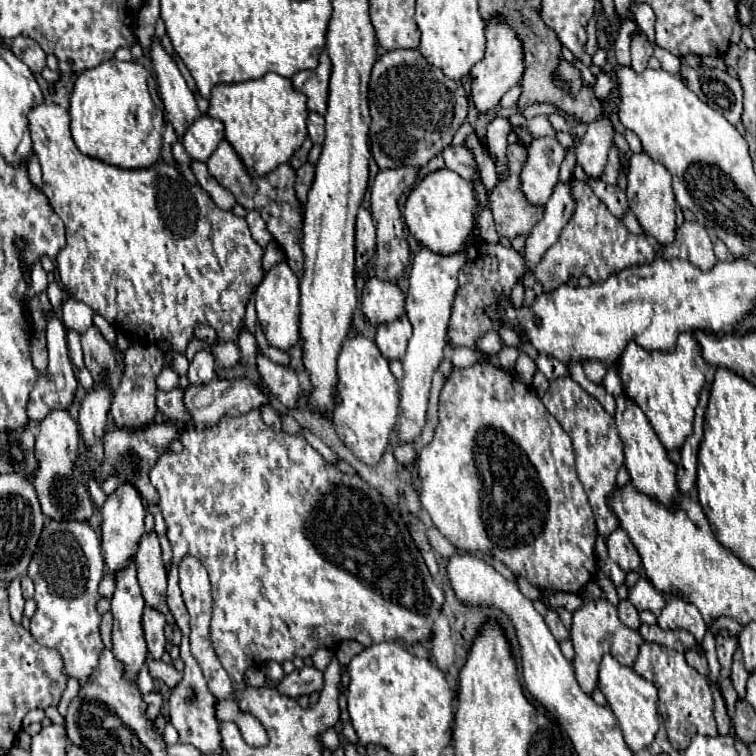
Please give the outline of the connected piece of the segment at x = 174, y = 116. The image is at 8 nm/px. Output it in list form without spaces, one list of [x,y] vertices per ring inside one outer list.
[[[156,37],[152,41],[150,55],[152,55],[152,65],[158,77],[158,87],[160,87],[160,97],[166,109],[166,117],[174,125],[178,137],[184,137],[184,131],[188,131],[188,127],[200,117],[196,99],[192,91],[186,87],[186,81],[180,75],[176,63],[162,49]]]

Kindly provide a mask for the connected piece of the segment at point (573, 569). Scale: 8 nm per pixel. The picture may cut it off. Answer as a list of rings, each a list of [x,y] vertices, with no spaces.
[[[474,363],[472,367],[466,369],[454,369],[452,375],[448,377],[446,385],[442,387],[440,393],[440,405],[438,405],[438,425],[434,429],[434,439],[422,447],[418,453],[418,481],[420,481],[420,503],[422,509],[430,515],[432,523],[436,529],[458,549],[466,553],[484,553],[490,555],[498,561],[502,561],[512,573],[526,577],[532,585],[536,585],[542,591],[568,591],[568,593],[580,593],[582,587],[594,577],[596,573],[596,525],[594,525],[594,515],[588,503],[588,497],[584,493],[584,487],[578,479],[576,463],[574,463],[574,453],[572,453],[572,443],[570,437],[564,433],[564,429],[558,425],[558,421],[548,413],[540,397],[534,393],[532,387],[526,383],[520,383],[516,377],[510,373],[486,363]]]

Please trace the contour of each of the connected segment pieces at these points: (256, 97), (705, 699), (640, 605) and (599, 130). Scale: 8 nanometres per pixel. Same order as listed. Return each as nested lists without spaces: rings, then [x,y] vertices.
[[[266,73],[260,79],[250,79],[234,85],[216,85],[210,97],[210,115],[224,123],[226,141],[236,149],[250,175],[266,175],[278,165],[288,163],[292,153],[306,139],[306,95],[294,89],[292,81]]]
[[[644,643],[640,647],[640,655],[632,669],[658,689],[658,713],[664,719],[668,739],[674,749],[684,751],[696,733],[708,737],[718,735],[714,721],[714,699],[710,687],[706,679],[686,663],[682,653],[672,651],[658,643]]]
[[[640,579],[632,589],[630,589],[630,595],[628,595],[630,603],[638,609],[638,611],[644,611],[644,609],[650,609],[652,613],[660,613],[662,607],[664,607],[664,597],[652,587],[652,583],[648,579]]]
[[[608,119],[608,133],[600,125],[588,125],[586,135],[574,145],[576,163],[586,171],[586,175],[598,179],[606,167],[606,157],[612,147],[612,123]]]

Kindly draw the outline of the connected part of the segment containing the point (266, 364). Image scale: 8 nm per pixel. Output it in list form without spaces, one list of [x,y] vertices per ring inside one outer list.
[[[258,355],[258,371],[262,375],[264,385],[274,397],[282,401],[282,405],[286,405],[288,409],[296,409],[300,397],[300,383],[296,373],[290,367],[278,365],[262,355]]]

